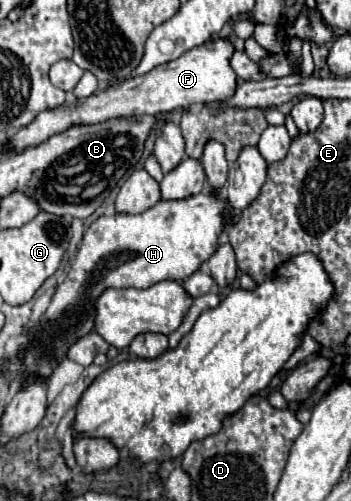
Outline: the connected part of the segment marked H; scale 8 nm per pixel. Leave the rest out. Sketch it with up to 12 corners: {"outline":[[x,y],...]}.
{"outline":[[226,199],[98,217],[38,325],[22,379],[52,377],[108,287],[188,279]]}

